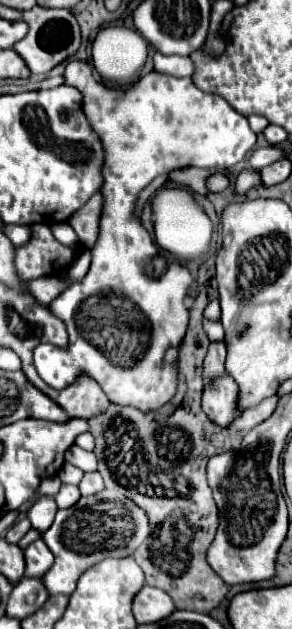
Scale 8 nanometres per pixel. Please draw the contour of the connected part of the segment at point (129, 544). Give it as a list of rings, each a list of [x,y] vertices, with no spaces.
[[[102,490],[94,496],[80,498],[76,506],[68,510],[58,510],[56,520],[50,530],[42,534],[54,554],[52,568],[44,574],[44,584],[50,594],[72,594],[76,590],[78,578],[104,558],[126,558],[136,552],[136,548],[148,538],[150,520],[148,514],[130,498],[118,490]]]

